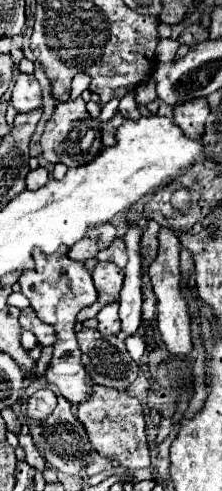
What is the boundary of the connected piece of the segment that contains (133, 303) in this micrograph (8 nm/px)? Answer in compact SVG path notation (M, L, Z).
M131 227L125 233L125 243L127 243L127 255L129 255L129 263L125 267L125 283L121 289L121 307L119 307L119 319L121 319L121 335L129 337L135 335L139 325L141 325L141 301L143 301L143 293L141 293L141 251L139 251L139 239L141 237L141 229Z

